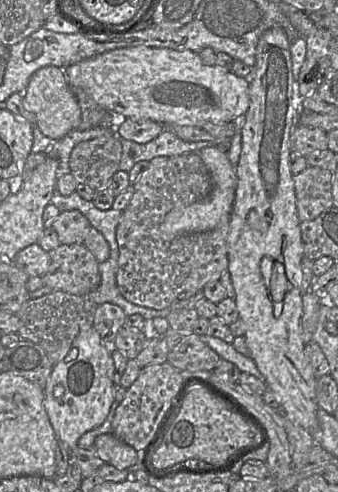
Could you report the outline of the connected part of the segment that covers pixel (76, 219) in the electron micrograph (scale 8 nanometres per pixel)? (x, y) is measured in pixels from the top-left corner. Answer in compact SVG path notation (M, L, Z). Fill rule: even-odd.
M70 210L60 212L52 228L62 245L83 244L91 224L78 210Z

